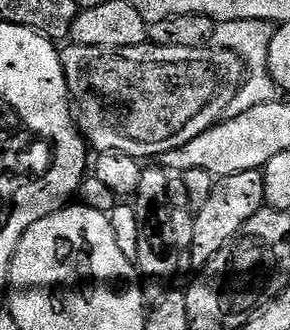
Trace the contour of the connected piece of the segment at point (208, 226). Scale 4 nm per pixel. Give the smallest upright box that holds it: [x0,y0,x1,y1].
[188,171,265,269]

